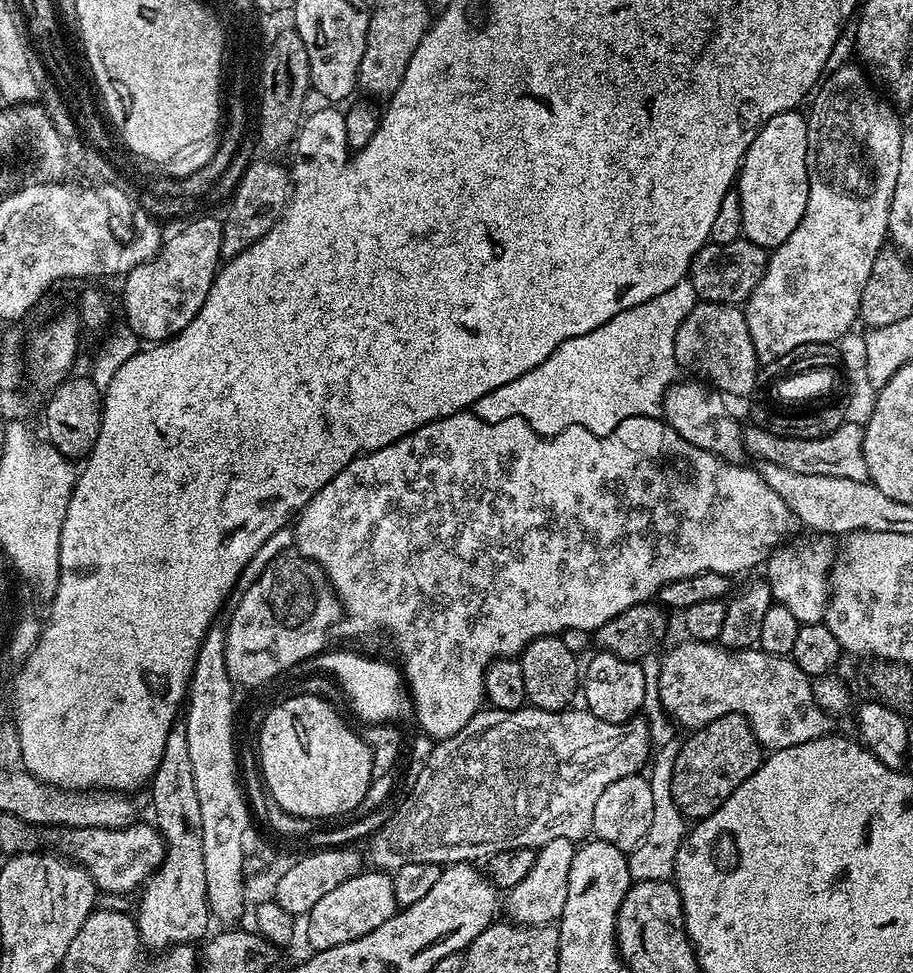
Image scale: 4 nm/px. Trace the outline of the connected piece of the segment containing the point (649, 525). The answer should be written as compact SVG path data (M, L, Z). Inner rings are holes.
M465 410L450 414L441 420L431 420L429 424L423 424L418 430L414 430L409 436L403 436L401 440L390 446L382 446L373 452L364 453L363 456L355 456L344 469L338 474L334 474L334 478L330 478L330 482L326 482L326 486L322 486L322 490L318 490L318 494L314 494L314 498L310 498L310 502L304 508L300 509L294 520L294 548L307 560L316 563L332 583L332 589L336 591L336 597L339 598L342 609L342 619L338 625L339 631L344 631L348 636L368 636L371 632L385 632L392 639L392 644L396 647L401 662L404 663L402 673L404 683L412 698L414 720L420 723L420 728L426 735L433 736L433 741L439 742L458 734L458 730L462 730L462 726L466 726L466 722L470 722L470 718L474 718L474 714L481 711L486 700L484 675L495 660L519 657L528 644L543 636L560 636L566 630L582 630L587 634L595 633L596 629L606 622L610 622L610 618L618 618L618 614L622 614L622 610L630 610L630 606L651 601L659 593L660 588L672 580L690 578L694 574L703 572L717 572L723 576L731 577L732 572L744 572L747 568L754 567L755 564L763 565L773 549L789 535L788 527L794 524L794 517L792 511L786 506L786 502L782 502L782 498L778 498L778 494L774 494L774 490L770 490L770 486L766 486L759 471L755 467L753 469L747 468L746 465L747 463L744 462L725 460L723 456L716 456L712 452L707 452L686 442L686 438L682 438L682 434L678 434L671 426L665 424L663 419L655 416L626 418L626 422L622 422L614 431L605 436L590 434L590 430L577 424L553 436L539 436L526 421L517 416L502 418L502 422L491 424L478 418L475 411Z

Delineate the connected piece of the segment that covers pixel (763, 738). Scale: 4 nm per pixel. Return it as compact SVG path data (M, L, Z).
M685 639L685 644L672 648L660 663L657 690L660 704L668 719L682 729L695 730L731 712L742 714L750 722L761 749L775 750L798 746L802 742L817 740L833 731L833 717L820 708L815 700L813 681L786 656L761 652L759 647L733 650L707 640Z

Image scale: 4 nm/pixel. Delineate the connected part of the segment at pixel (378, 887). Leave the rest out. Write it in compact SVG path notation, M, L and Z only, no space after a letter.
M362 870L357 876L342 882L342 886L330 890L330 894L325 894L323 898L318 898L318 902L314 902L314 906L306 914L309 949L321 952L330 946L342 946L342 942L362 938L362 934L378 930L378 926L396 915L397 911L393 877L384 870Z

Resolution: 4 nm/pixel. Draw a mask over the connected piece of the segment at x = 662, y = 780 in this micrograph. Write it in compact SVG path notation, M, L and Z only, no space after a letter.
M674 739L655 749L650 760L650 790L654 794L654 815L650 821L650 830L646 830L646 838L632 852L627 853L628 869L633 881L658 882L659 880L672 880L672 871L676 865L676 855L682 846L686 835L686 818L678 810L670 790L670 778L674 778L674 758L678 758L681 741Z

